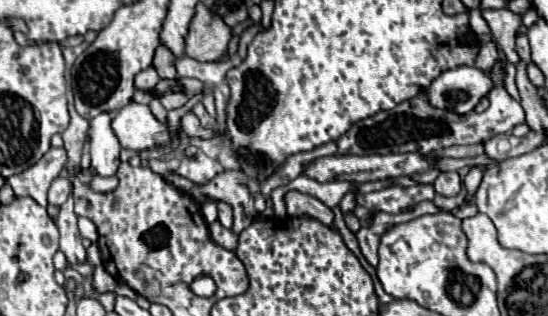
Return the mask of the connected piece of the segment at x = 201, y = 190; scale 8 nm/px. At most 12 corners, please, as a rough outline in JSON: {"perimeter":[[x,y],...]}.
{"perimeter":[[240,169],[196,185],[194,199],[212,197],[234,211],[232,231],[252,223],[256,209]]}

